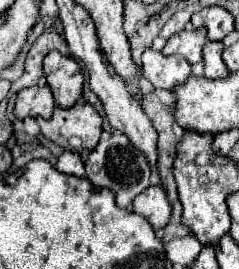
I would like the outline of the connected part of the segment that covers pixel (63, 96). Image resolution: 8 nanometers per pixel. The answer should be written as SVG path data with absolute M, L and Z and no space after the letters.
M52 51L44 59L44 73L48 87L60 107L72 107L82 95L84 75L74 57Z

